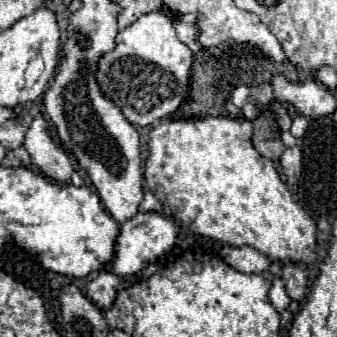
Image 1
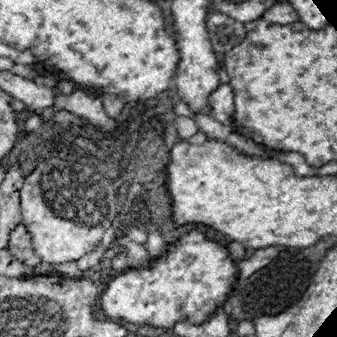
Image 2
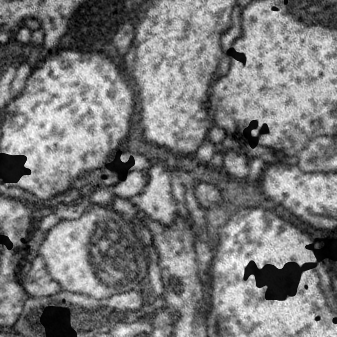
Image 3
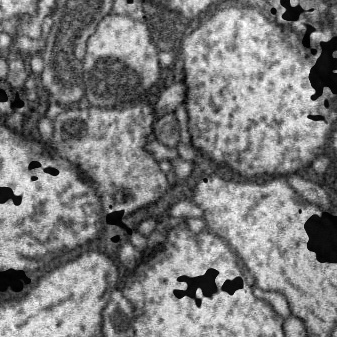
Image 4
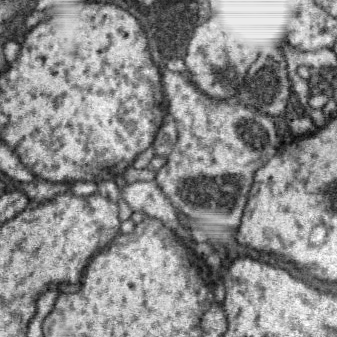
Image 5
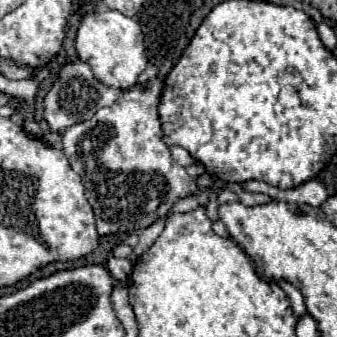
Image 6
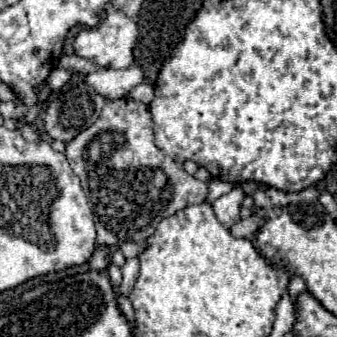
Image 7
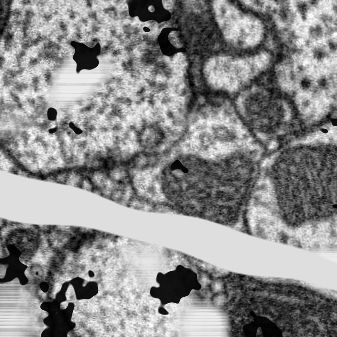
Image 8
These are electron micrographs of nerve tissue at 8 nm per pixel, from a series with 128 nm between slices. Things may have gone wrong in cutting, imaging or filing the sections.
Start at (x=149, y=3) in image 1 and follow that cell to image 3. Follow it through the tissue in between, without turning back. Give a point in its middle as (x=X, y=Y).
(x=37, y=280)

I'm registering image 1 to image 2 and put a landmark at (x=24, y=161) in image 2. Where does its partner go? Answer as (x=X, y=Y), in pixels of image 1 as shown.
(x=65, y=69)

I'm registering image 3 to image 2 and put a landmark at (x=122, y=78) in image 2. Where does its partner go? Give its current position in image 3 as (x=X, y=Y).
(x=237, y=243)

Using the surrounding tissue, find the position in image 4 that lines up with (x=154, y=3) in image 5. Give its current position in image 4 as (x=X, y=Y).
(x=182, y=3)

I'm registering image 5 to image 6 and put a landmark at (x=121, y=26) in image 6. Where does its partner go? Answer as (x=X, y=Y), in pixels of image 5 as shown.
(x=215, y=26)

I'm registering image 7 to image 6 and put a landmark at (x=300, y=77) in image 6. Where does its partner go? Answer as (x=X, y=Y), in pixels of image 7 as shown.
(x=299, y=75)

